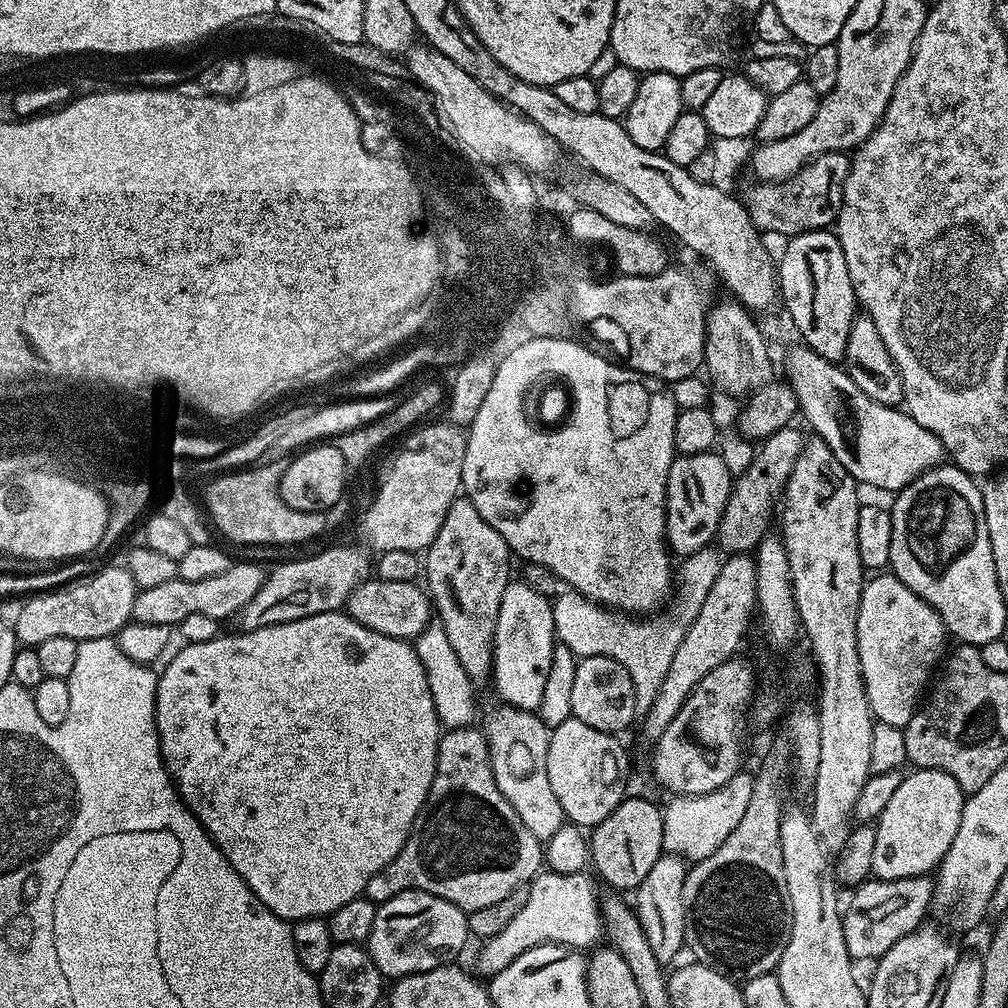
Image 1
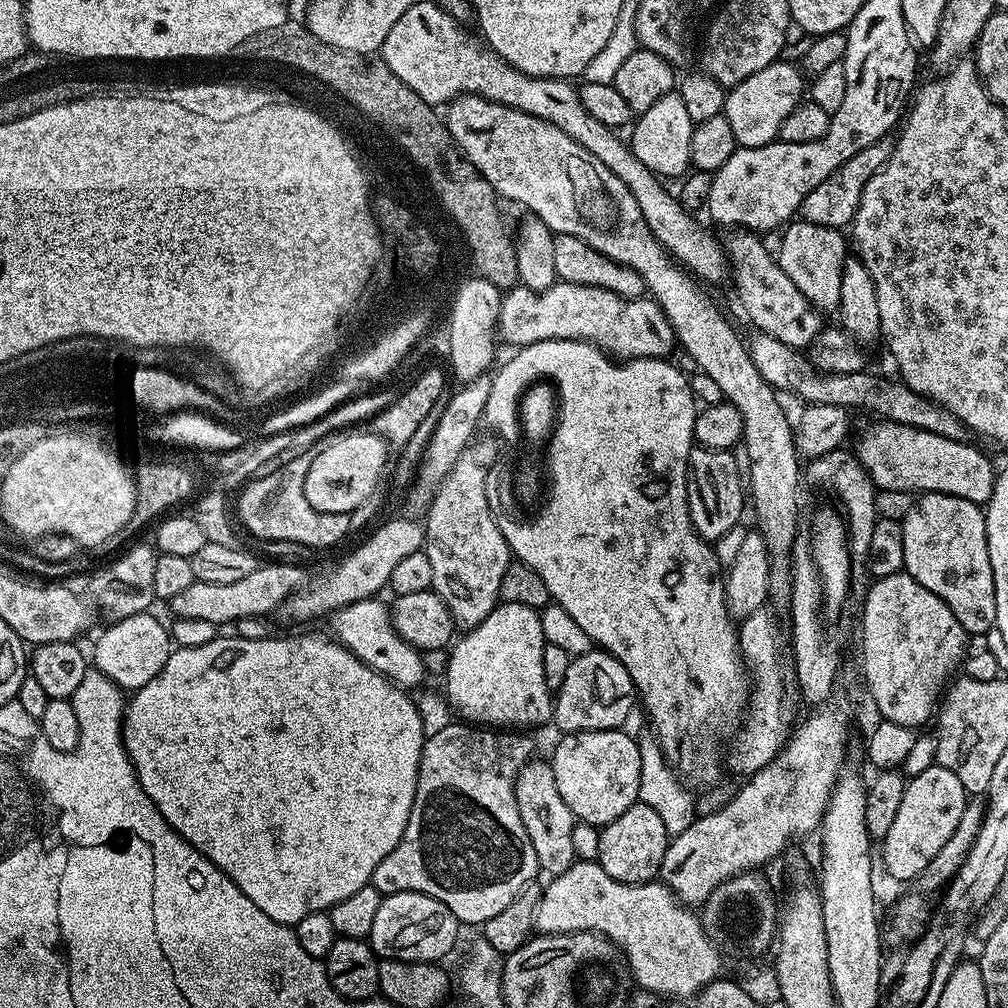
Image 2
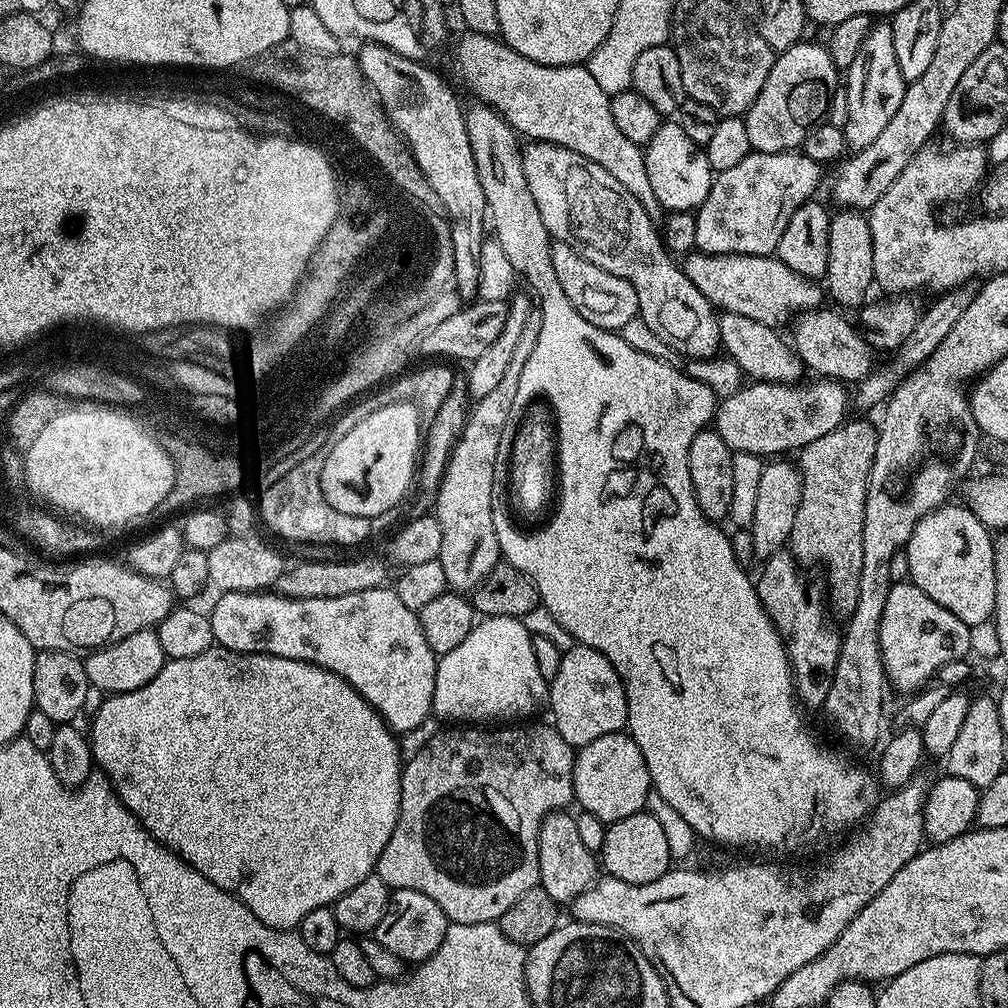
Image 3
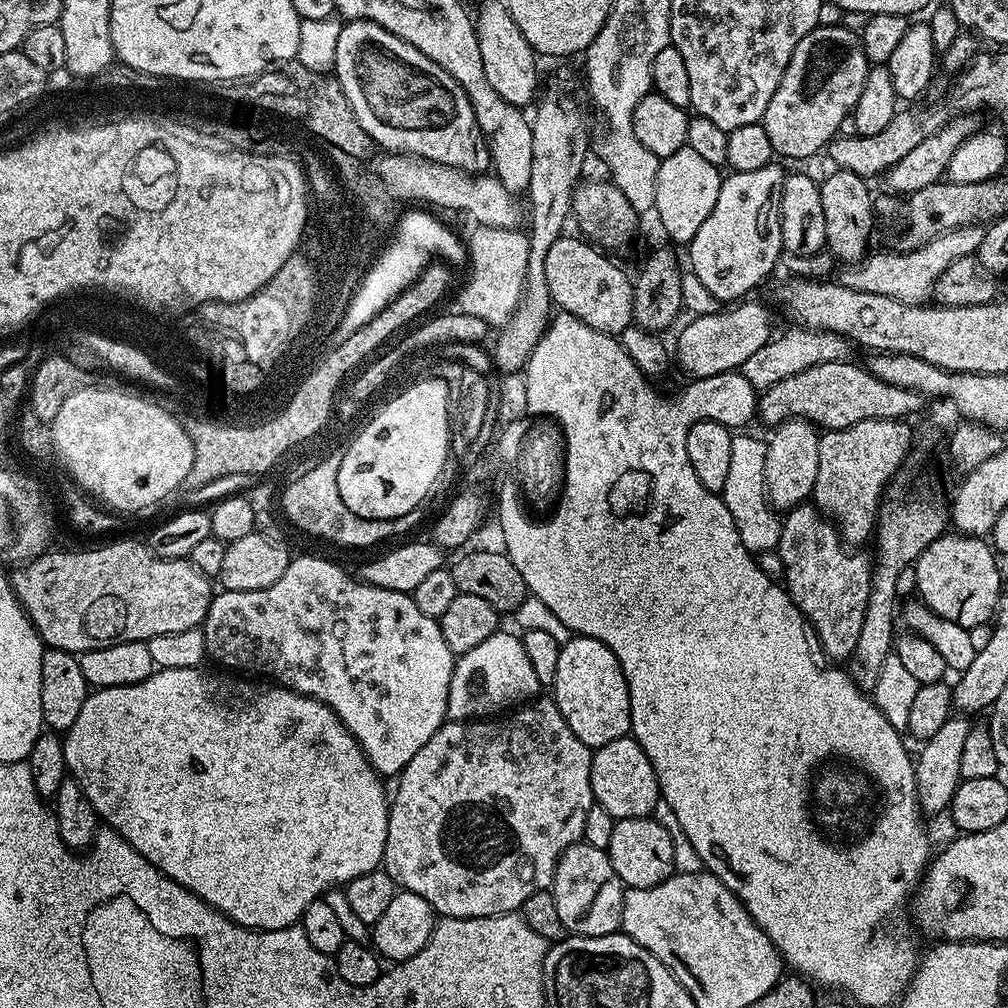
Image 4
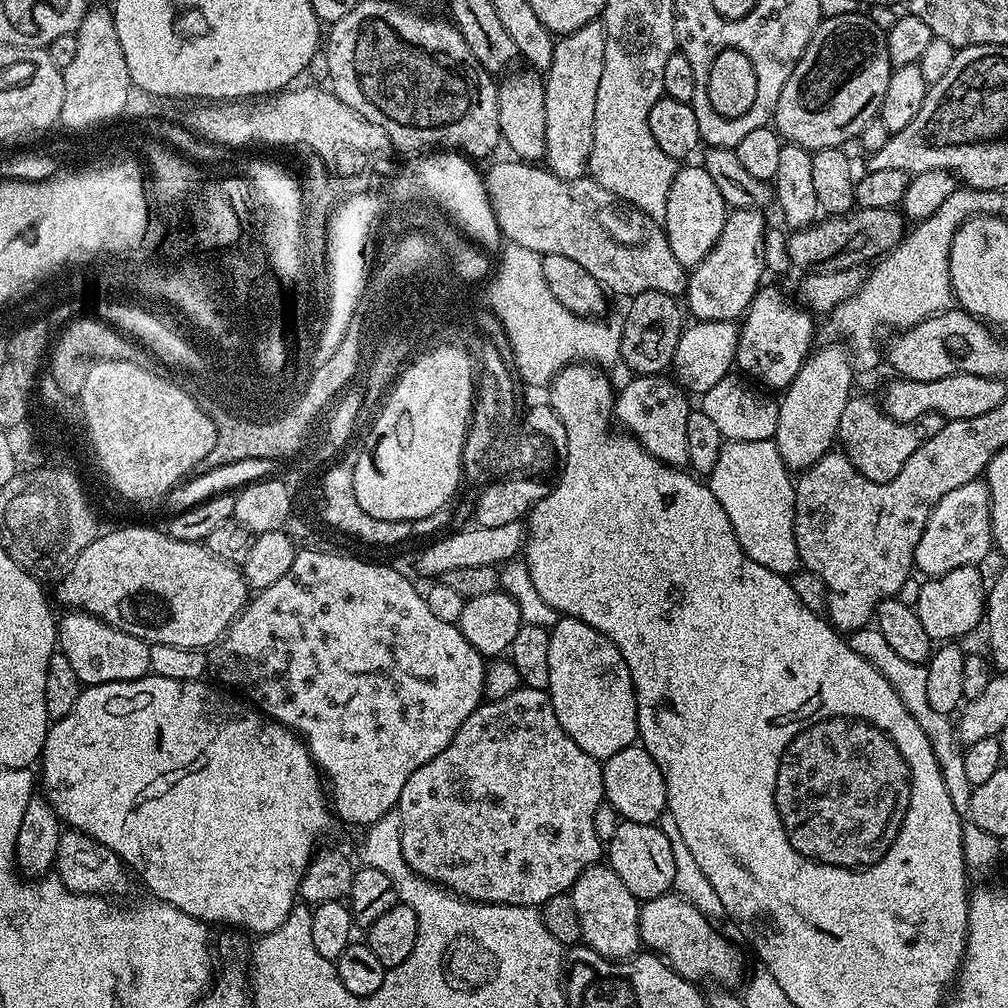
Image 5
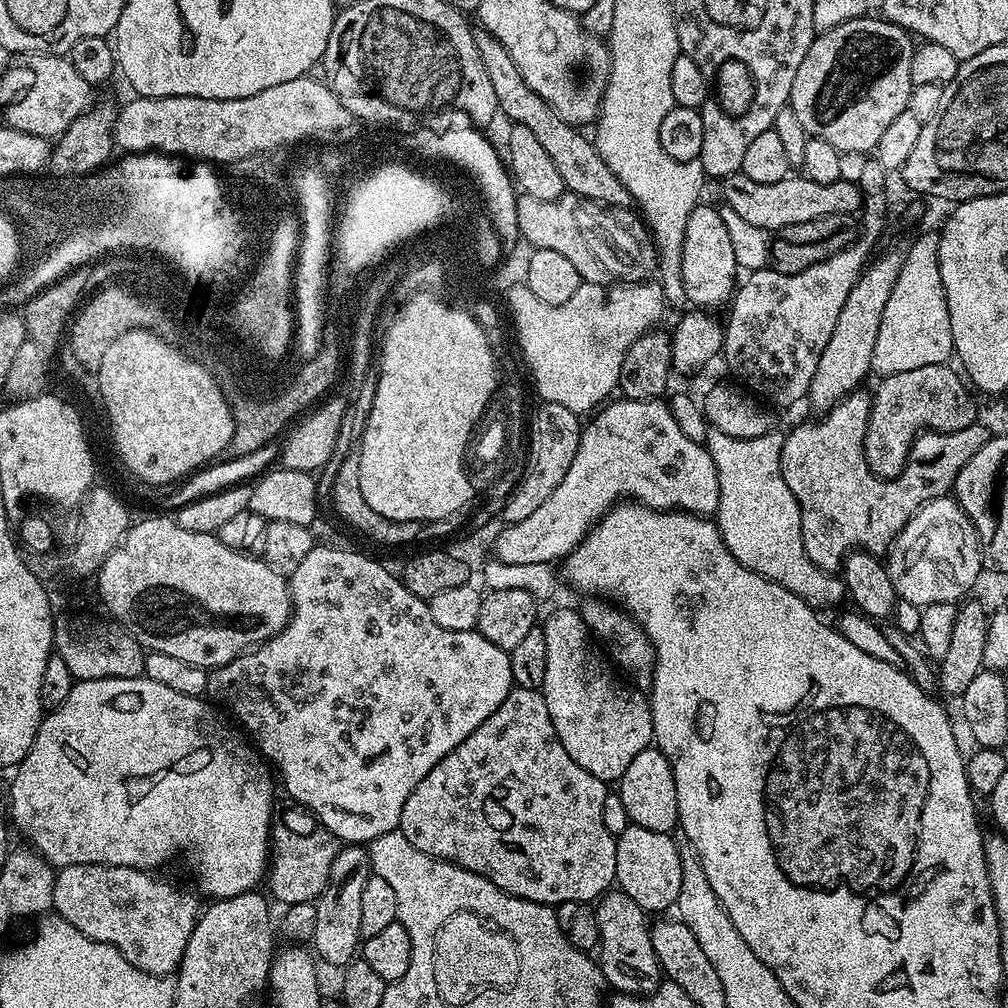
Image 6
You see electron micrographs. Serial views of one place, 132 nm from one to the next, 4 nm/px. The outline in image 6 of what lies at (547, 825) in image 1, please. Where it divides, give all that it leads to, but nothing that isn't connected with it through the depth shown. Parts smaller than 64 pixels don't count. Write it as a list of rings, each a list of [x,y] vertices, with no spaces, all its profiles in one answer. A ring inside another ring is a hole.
[[[619,890],[609,891],[600,897],[595,905],[598,918],[598,963],[604,975],[605,985],[620,994],[639,996],[656,990],[661,983],[660,963],[654,954],[654,942],[650,931],[650,916],[630,898]]]

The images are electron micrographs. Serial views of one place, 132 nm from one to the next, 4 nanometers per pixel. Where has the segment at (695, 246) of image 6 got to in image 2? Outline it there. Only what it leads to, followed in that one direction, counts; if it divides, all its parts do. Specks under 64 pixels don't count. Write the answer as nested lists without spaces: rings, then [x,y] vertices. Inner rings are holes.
[[[674,90],[670,94],[658,98],[658,102],[654,102],[654,106],[650,106],[650,110],[639,113],[635,117],[630,128],[632,153],[636,155],[638,162],[642,162],[642,166],[646,166],[646,170],[650,170],[655,176],[661,178],[683,177],[689,171],[692,163],[690,138],[693,127],[690,113],[686,111],[686,105],[682,102],[679,91]]]

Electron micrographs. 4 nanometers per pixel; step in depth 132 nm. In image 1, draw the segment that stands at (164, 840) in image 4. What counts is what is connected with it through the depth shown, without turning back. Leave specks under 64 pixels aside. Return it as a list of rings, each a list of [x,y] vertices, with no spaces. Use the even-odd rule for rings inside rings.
[[[344,610],[314,614],[310,618],[298,618],[298,622],[282,622],[278,626],[266,626],[262,630],[240,632],[235,635],[221,634],[215,636],[210,642],[184,644],[181,647],[181,652],[165,666],[164,673],[162,671],[159,673],[156,682],[156,729],[160,739],[160,753],[164,759],[166,770],[172,777],[172,783],[176,785],[176,790],[180,794],[180,799],[184,801],[184,805],[196,815],[200,825],[208,831],[208,837],[219,846],[222,854],[230,862],[230,866],[234,866],[234,870],[244,879],[246,886],[250,886],[252,893],[273,914],[281,916],[283,920],[289,922],[326,918],[331,912],[338,910],[338,906],[346,906],[346,902],[364,895],[364,887],[370,882],[370,878],[374,874],[378,874],[378,870],[382,870],[382,866],[389,864],[400,853],[417,814],[424,811],[424,803],[436,777],[436,759],[438,758],[438,746],[442,735],[442,725],[438,714],[434,710],[434,698],[430,694],[430,686],[426,684],[426,670],[418,658],[415,647],[409,641],[390,638],[386,634],[378,634],[374,630],[366,630],[366,626],[354,622],[354,618],[350,618],[347,611]]]

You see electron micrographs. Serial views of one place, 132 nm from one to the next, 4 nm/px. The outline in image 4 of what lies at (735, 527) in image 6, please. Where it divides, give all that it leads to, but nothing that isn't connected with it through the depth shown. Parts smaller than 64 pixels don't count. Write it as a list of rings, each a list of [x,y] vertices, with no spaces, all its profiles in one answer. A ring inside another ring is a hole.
[[[736,434],[730,446],[730,471],[726,474],[723,490],[724,505],[730,510],[738,526],[738,538],[749,552],[759,554],[775,549],[780,540],[781,517],[770,507],[766,499],[766,450],[767,443],[756,436]]]

